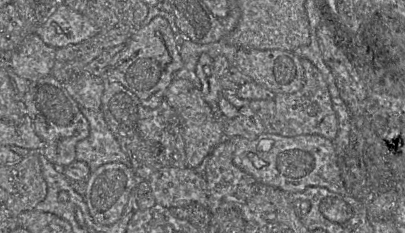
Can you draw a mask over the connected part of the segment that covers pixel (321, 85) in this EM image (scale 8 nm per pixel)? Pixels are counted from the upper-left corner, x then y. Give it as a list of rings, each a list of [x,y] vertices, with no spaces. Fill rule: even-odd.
[[[301,58],[301,65],[304,70],[304,85],[299,91],[276,94],[273,99],[251,100],[248,106],[261,119],[266,133],[284,137],[320,135],[333,141],[338,134],[338,119],[327,83],[312,62]]]

